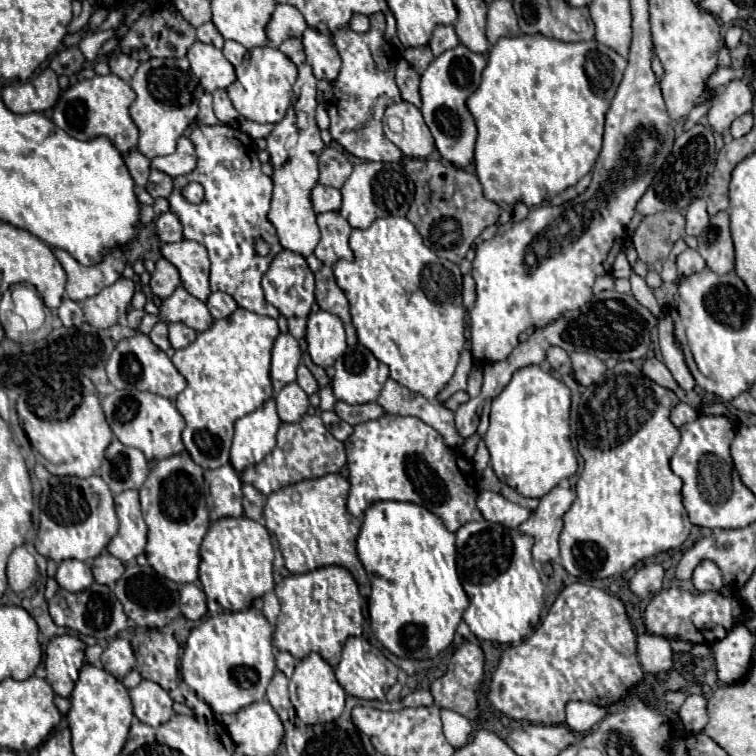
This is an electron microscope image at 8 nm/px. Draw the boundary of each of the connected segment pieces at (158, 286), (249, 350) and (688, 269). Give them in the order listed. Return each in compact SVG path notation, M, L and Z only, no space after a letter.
M159 258L155 262L155 272L151 274L151 292L157 296L157 298L167 298L173 294L173 290L181 284L179 280L179 272L177 268L165 260L165 258Z
M237 308L229 318L213 320L209 330L199 332L193 344L177 350L171 358L175 368L187 380L187 388L175 400L175 406L187 424L183 442L201 468L225 466L229 462L235 420L271 398L269 360L277 336L279 326L275 318Z
M687 248L677 256L677 272L681 278L695 274L695 272L701 272L703 268L705 268L705 260L699 256L697 250Z

